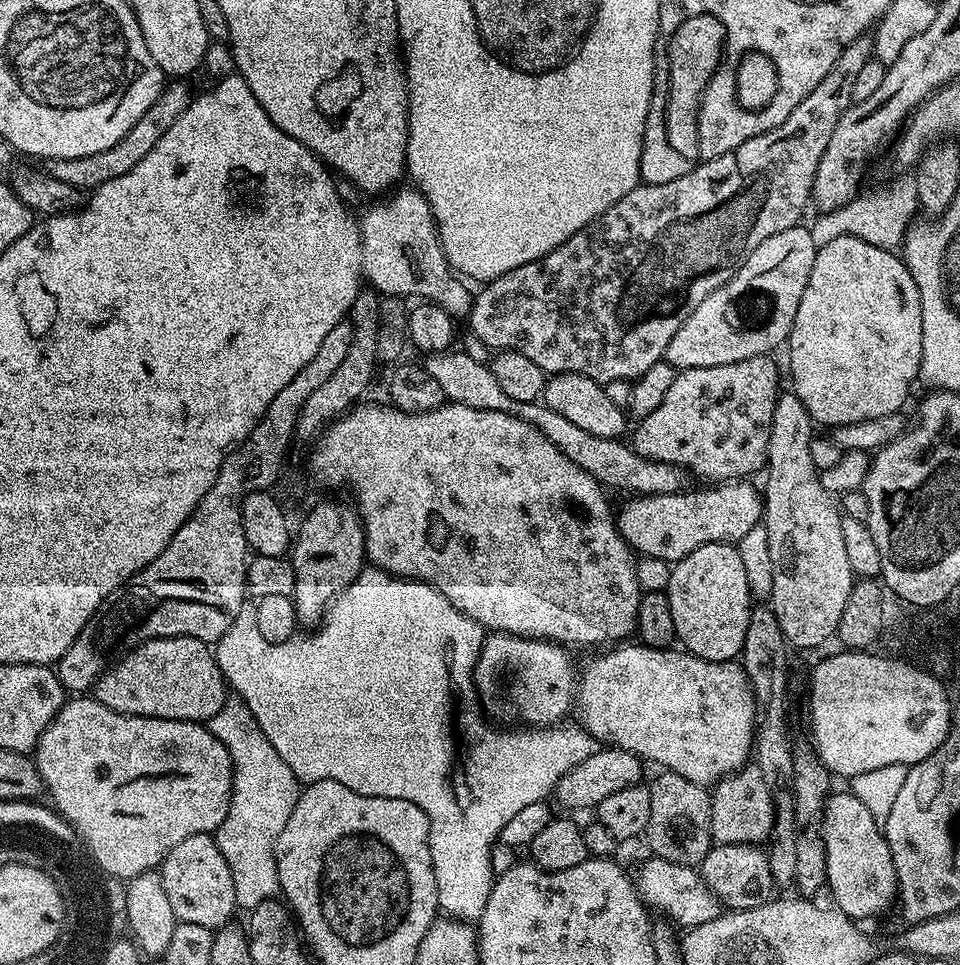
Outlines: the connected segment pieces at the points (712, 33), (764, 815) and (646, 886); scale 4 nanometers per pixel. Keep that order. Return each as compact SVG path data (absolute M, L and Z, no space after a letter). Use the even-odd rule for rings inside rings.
M695 15L682 22L668 40L670 90L667 96L666 136L682 157L697 161L700 155L700 117L710 78L723 60L725 27L714 15Z
M756 762L717 780L712 794L712 839L717 844L763 845L774 826L775 804L766 778Z
M649 855L648 861L634 872L636 893L653 913L672 921L673 925L687 930L702 926L722 914L722 905L708 889L703 876L691 864L666 862L660 856ZM656 911L656 912L655 912ZM681 924L681 925L680 925Z

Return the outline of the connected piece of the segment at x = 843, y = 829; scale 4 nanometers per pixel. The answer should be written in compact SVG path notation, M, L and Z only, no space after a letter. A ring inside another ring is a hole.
M851 790L833 791L824 802L821 834L825 840L827 891L832 891L835 907L857 922L876 916L897 899L896 871L890 846L882 831L881 821L866 810Z

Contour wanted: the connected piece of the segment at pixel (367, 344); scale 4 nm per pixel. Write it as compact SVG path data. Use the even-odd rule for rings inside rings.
M362 290L354 298L350 313L353 338L349 354L343 359L338 370L334 370L333 376L324 385L318 386L318 390L314 390L310 398L306 398L296 423L296 436L299 439L311 441L319 437L333 420L343 416L349 408L353 407L363 397L360 395L371 386L378 370L375 342L377 332L380 330L380 303L381 297L372 290Z

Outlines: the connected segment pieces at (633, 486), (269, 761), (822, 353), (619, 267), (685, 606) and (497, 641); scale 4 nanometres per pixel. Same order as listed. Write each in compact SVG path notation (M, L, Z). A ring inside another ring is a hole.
M456 351L431 353L425 359L428 361L423 361L422 364L430 374L430 378L434 378L438 386L442 386L445 401L478 410L510 412L522 418L542 434L546 434L546 438L550 438L550 442L554 442L554 446L558 446L558 450L562 450L562 454L566 454L566 458L570 458L574 466L582 466L582 470L586 470L586 474L593 476L605 489L621 488L622 491L628 492L624 494L665 496L683 492L689 487L690 474L685 468L679 468L676 464L648 460L642 454L638 454L631 443L623 439L598 438L598 434L590 434L587 430L580 429L574 422L562 418L562 414L554 414L554 410L550 410L542 402L516 404L510 398L510 394L506 394L506 390L498 386L498 378L494 378L491 367L485 361L483 364L482 361L475 360L464 352Z
M239 698L225 700L222 710L214 714L207 721L206 727L226 746L226 750L232 759L232 797L230 798L230 810L222 822L222 826L216 829L214 839L218 850L222 850L222 858L226 858L226 866L230 866L234 878L234 898L237 909L251 910L257 908L262 902L273 899L280 892L278 882L278 870L276 869L276 843L278 834L282 834L282 826L290 819L290 813L298 802L302 791L301 781L297 780L294 770L282 762L278 750L270 746L266 734L262 734L262 726L258 726L258 718L250 714L250 710Z
M834 238L834 242L826 242L826 246L817 248L814 258L814 270L810 270L810 282L806 282L806 290L802 290L802 302L798 302L798 314L794 314L794 326L786 341L788 348L788 368L792 371L791 391L802 398L802 406L811 414L817 425L828 424L829 427L846 425L850 422L866 422L866 418L882 418L882 414L894 414L901 411L908 400L908 391L912 383L917 383L922 362L922 302L918 294L918 286L910 274L907 264L896 252L887 252L878 246L870 246L870 242L862 242L862 238Z
M865 34L856 40L851 40L838 54L830 74L826 74L826 78L822 78L822 82L818 86L814 86L814 90L805 100L798 102L798 106L794 106L794 114L790 114L790 118L786 118L786 122L782 122L782 126L778 126L766 134L758 134L758 138L750 138L750 142L742 142L742 146L738 146L732 152L697 163L682 178L674 178L674 182L662 182L661 184L641 182L637 184L634 190L630 190L630 194L626 194L626 198L618 198L618 202L614 202L614 206L610 206L610 210L606 210L594 222L590 222L585 228L578 230L578 234L566 238L566 242L562 242L562 246L550 250L550 254L546 254L534 262L526 262L526 266L518 266L518 270L510 270L510 274L502 274L502 278L487 281L481 287L484 289L480 293L478 291L475 293L472 311L466 317L469 330L486 347L492 348L491 350L507 350L526 354L526 358L530 358L530 362L536 363L545 374L573 372L596 380L602 385L615 380L635 382L639 376L646 374L646 370L650 370L650 366L654 366L658 361L664 359L664 352L670 346L674 334L678 334L678 330L682 330L682 322L686 322L686 318L690 318L690 314L694 314L694 310L698 310L699 304L705 298L710 298L710 294L714 294L714 290L718 290L718 286L730 282L730 278L734 278L734 274L744 265L746 258L750 254L754 254L754 250L758 250L758 246L762 246L762 242L766 242L766 238L770 238L775 232L795 228L803 221L800 219L803 218L808 204L810 208L812 183L814 182L814 174L818 170L818 162L826 150L826 145L830 143L830 134L834 134L834 126L838 126L838 118L842 118L844 111L853 104L851 95L854 82L858 81L858 74L861 73L862 66L866 65L870 59L873 59L871 35Z
M737 545L698 546L698 550L672 564L666 591L674 617L676 639L687 651L710 662L736 660L741 655L754 597L746 582L746 569L742 567Z
M505 632L485 635L484 645L476 653L476 669L472 675L476 682L476 695L485 713L504 712L509 708L528 726L559 724L568 712L568 695L572 692L572 668L568 665L569 649L551 640L527 640L525 636L511 636Z

